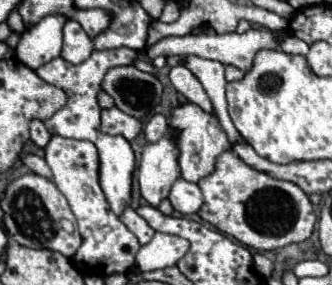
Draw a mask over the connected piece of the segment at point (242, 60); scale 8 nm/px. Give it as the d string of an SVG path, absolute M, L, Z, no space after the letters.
M250 29L246 33L222 33L222 35L214 35L214 33L190 33L190 35L182 35L182 37L164 37L160 41L156 41L154 45L148 47L148 57L154 59L158 55L164 55L164 57L186 57L186 55L196 55L196 57L204 57L204 59L214 59L214 61L220 61L222 65L234 65L242 71L248 71L252 67L252 61L254 61L254 55L260 51L260 49L276 49L282 41L284 33L272 33L268 29Z

